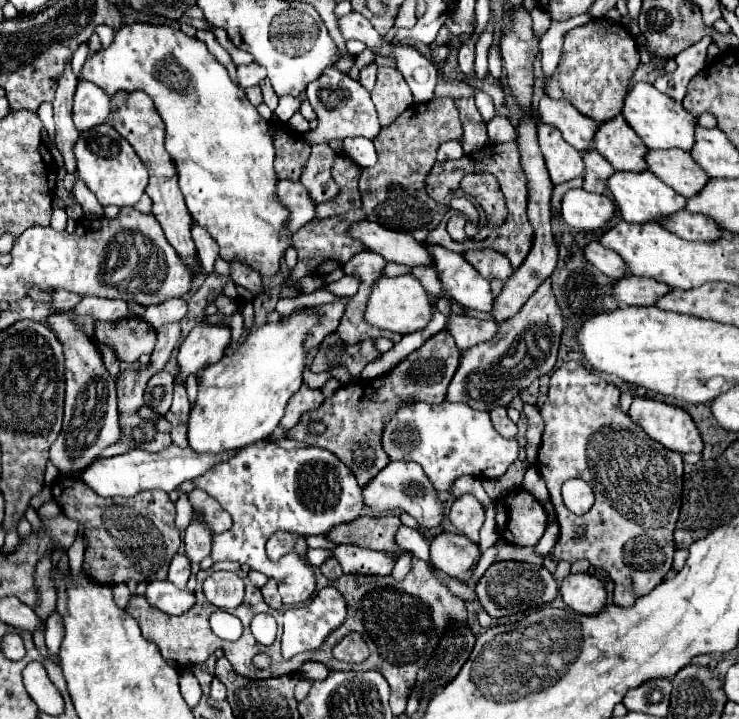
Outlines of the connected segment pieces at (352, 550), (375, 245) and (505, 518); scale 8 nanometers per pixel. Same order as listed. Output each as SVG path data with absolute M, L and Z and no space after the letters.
M336 546L332 548L334 558L342 564L346 574L392 574L396 556L390 552L374 552L358 546Z
M370 220L354 224L354 228L350 228L350 236L354 236L354 240L362 240L368 250L384 256L386 260L406 266L432 264L432 256L426 252L424 244L402 232L390 232L388 228L382 228Z
M526 490L512 492L508 498L496 500L498 534L514 546L534 546L546 528L542 504Z

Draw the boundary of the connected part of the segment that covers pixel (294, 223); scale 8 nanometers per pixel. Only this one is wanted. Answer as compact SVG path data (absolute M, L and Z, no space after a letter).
M278 180L276 184L278 202L290 212L290 220L286 220L286 228L290 234L298 232L306 222L314 218L314 202L308 196L308 190L300 182Z

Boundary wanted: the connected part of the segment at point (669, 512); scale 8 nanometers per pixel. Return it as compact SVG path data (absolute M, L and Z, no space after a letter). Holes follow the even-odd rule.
M566 362L558 370L554 370L550 374L548 398L540 406L540 414L544 418L544 434L538 448L536 468L546 482L556 520L560 524L560 538L552 550L554 558L568 562L576 562L580 558L590 560L590 564L606 570L612 578L614 604L632 606L640 596L650 594L664 580L672 566L672 556L676 550L672 532L678 520L682 498L682 456L650 440L640 426L636 428L630 416L620 410L618 398L618 386L598 374L588 372L580 362ZM568 478L586 480L596 494L596 502L582 516L570 512L562 502L560 488ZM580 526L586 526L588 536L586 540L576 542L572 540L572 534Z

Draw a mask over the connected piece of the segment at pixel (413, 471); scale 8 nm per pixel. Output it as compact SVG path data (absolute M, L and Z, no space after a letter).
M406 460L390 462L370 484L366 484L366 488L362 490L362 496L364 496L364 504L376 510L378 514L394 508L408 512L410 516L416 518L422 532L436 528L442 522L444 504L438 500L438 492L434 490L434 486L426 480L422 466L414 462L406 462Z

